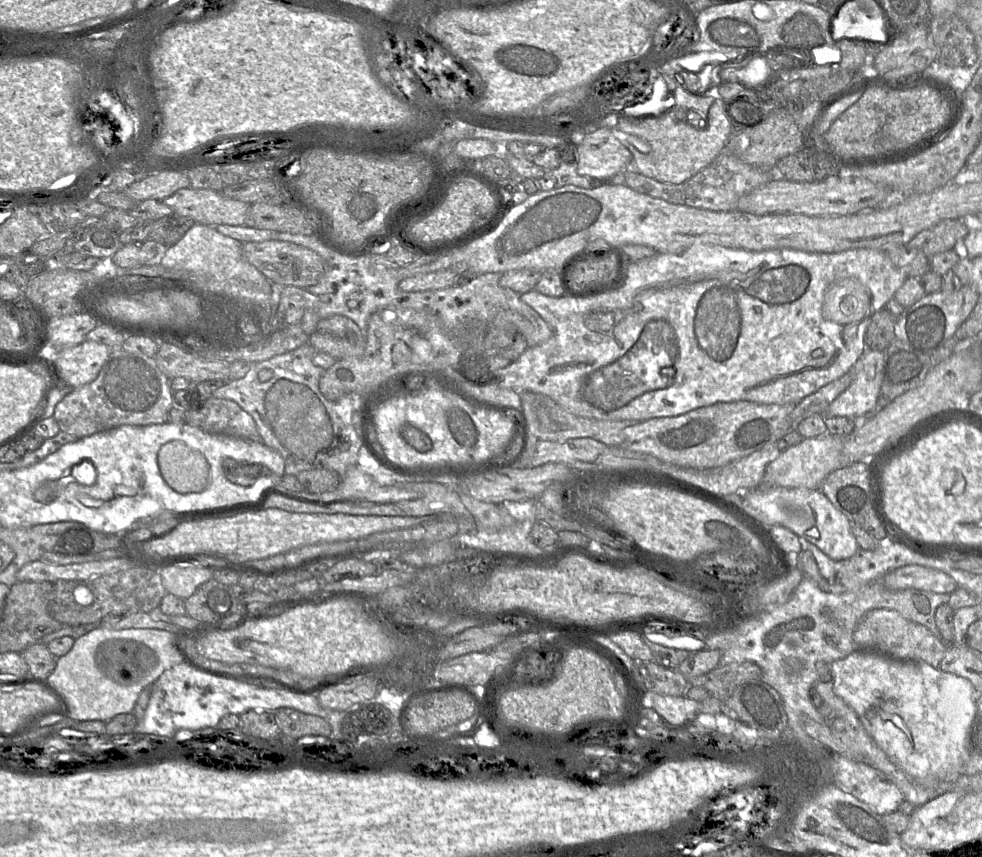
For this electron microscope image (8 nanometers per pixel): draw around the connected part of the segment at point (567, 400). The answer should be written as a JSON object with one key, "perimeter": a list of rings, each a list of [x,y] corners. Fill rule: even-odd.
{"perimeter":[[[698,244],[691,246],[679,254],[656,253],[652,257],[644,258],[640,261],[632,261],[628,268],[626,268],[626,279],[624,284],[614,291],[585,298],[573,298],[565,295],[561,297],[549,297],[537,292],[536,290],[531,290],[520,295],[520,299],[525,304],[529,305],[532,309],[534,309],[542,317],[542,319],[553,328],[553,336],[542,344],[534,347],[528,347],[518,359],[511,362],[507,367],[502,369],[497,385],[501,388],[512,389],[515,391],[532,391],[540,393],[550,397],[561,407],[575,416],[607,421],[642,422],[654,418],[679,416],[694,409],[711,406],[715,403],[734,402],[741,400],[760,404],[797,404],[803,398],[816,392],[821,387],[840,378],[852,368],[852,366],[866,351],[865,333],[871,322],[871,317],[879,310],[885,308],[885,304],[894,296],[895,292],[902,286],[907,278],[907,275],[902,270],[899,270],[883,251],[873,248],[853,248],[841,252],[821,253],[806,252],[791,248],[750,251],[744,249],[728,248],[714,244]]]}

